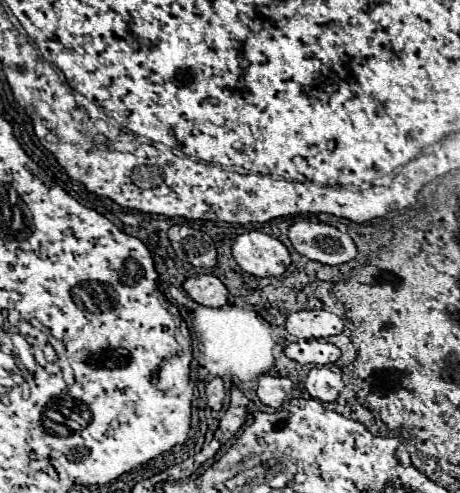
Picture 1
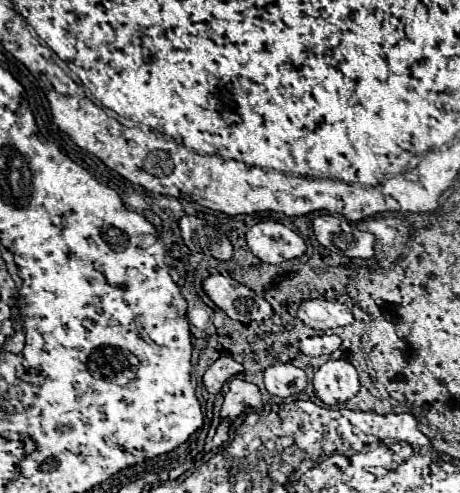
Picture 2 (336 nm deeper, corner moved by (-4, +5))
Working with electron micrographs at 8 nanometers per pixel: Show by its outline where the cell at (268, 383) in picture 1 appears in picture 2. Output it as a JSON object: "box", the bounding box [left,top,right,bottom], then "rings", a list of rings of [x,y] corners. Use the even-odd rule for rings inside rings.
{"box":[264,365,308,397],"rings":[[[272,365],[264,371],[264,385],[276,397],[290,397],[306,389],[308,377],[294,365]]]}

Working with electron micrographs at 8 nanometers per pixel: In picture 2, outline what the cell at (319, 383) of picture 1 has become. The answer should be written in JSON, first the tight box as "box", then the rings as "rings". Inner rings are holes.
{"box":[314,359,360,407],"rings":[[[344,359],[326,361],[314,375],[314,389],[316,395],[330,407],[344,403],[360,389],[358,371]]]}

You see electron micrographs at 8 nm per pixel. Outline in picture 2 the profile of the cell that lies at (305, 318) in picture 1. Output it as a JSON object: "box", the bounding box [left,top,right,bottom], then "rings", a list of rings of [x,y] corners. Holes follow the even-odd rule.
{"box":[298,299,354,329],"rings":[[[308,299],[300,303],[298,317],[312,329],[334,329],[340,325],[350,325],[354,321],[352,311],[338,303],[338,301],[326,301],[326,299]]]}

